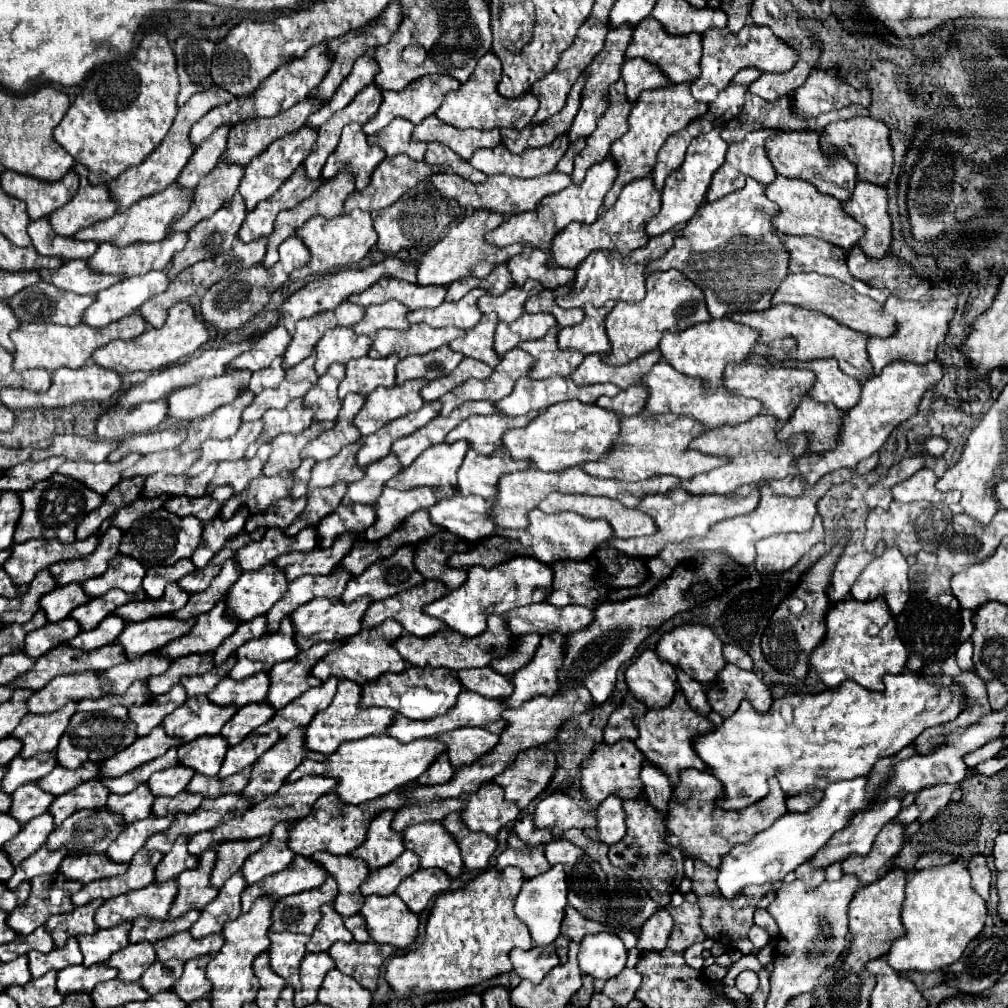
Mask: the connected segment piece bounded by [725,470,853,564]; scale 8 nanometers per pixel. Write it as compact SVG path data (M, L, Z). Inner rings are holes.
M841 470L840 474L837 471L833 476L821 478L815 486L811 486L807 492L803 492L801 496L795 496L795 498L777 494L777 492L773 492L769 488L769 484L765 484L761 488L761 502L759 502L757 512L751 512L747 516L737 516L737 518L731 518L731 520L725 520L725 540L727 540L725 550L731 556L737 556L739 564L751 564L751 562L755 562L755 542L757 540L767 538L767 536L773 536L773 534L781 534L781 532L807 532L807 530L811 530L813 518L817 516L817 502L825 496L825 492L833 484L850 480L852 475L853 471L844 472L844 470Z

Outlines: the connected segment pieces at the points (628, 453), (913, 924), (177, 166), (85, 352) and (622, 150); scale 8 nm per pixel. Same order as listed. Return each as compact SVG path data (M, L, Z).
M637 414L637 416L623 416L621 418L621 434L619 440L609 456L605 456L599 462L583 464L581 468L595 476L595 478L611 478L611 480L623 480L623 482L637 482L645 480L657 474L673 474L681 480L689 480L701 472L719 468L727 464L727 458L719 456L707 456L699 450L691 450L689 444L703 432L703 424L699 424L691 416L671 416L671 414Z
M947 864L935 870L919 870L905 886L901 922L905 936L897 938L887 952L887 962L895 972L941 970L959 960L967 944L983 930L987 908L971 888L969 872L961 864Z
M213 86L213 88L205 90L205 92L199 92L199 94L191 96L189 102L185 102L185 104L179 108L179 112L177 112L177 116L175 116L175 122L173 122L171 130L167 132L167 136L163 138L163 142L143 160L143 164L135 166L135 168L127 168L127 172L123 172L123 176L119 176L119 180L113 180L113 182L109 184L111 194L113 194L113 200L117 202L117 210L123 212L123 210L127 210L131 204L135 204L139 198L151 196L151 194L167 188L167 184L175 182L175 180L179 178L181 170L185 168L185 164L191 160L191 156L193 156L193 152L195 152L195 146L193 146L193 142L189 140L189 130L191 130L191 126L193 126L201 116L205 116L207 110L211 110L211 108L215 108L215 106L219 106L219 104L227 104L227 102L231 102L233 98L235 98L235 96L231 96L227 90L223 90L223 88L219 88L219 86Z
M133 312L131 316L111 322L103 328L91 328L87 324L77 326L59 326L59 324L23 324L11 334L11 340L15 342L15 370L29 370L29 368L47 368L49 372L55 372L61 366L67 368L81 368L87 364L91 354L111 342L113 338L131 340L147 330L147 322L141 314Z
M683 82L683 84L673 84L673 86L641 92L641 96L637 98L637 102L631 110L631 116L629 116L629 132L611 146L611 156L615 158L617 166L619 166L619 176L617 176L613 188L605 196L605 206L607 208L615 204L617 196L623 190L625 184L629 184L635 178L643 178L653 170L655 156L657 156L659 148L663 146L663 142L671 134L683 130L691 120L695 120L695 118L699 118L707 112L709 106L701 100L695 100L691 96L689 86L691 86L689 82Z

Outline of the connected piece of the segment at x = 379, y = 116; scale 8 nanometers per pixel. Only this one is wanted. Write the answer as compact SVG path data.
M423 76L419 80L413 80L405 90L401 92L383 92L383 104L379 108L379 112L375 114L375 118L371 118L363 130L367 134L377 134L381 128L385 128L393 118L405 118L405 120L411 120L413 124L419 124L423 118L431 116L437 112L437 108L441 106L443 102L443 96L455 88L459 88L461 82L455 80L453 76Z

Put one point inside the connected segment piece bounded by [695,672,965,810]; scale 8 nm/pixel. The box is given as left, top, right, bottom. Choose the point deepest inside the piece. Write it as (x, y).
(839, 734)

